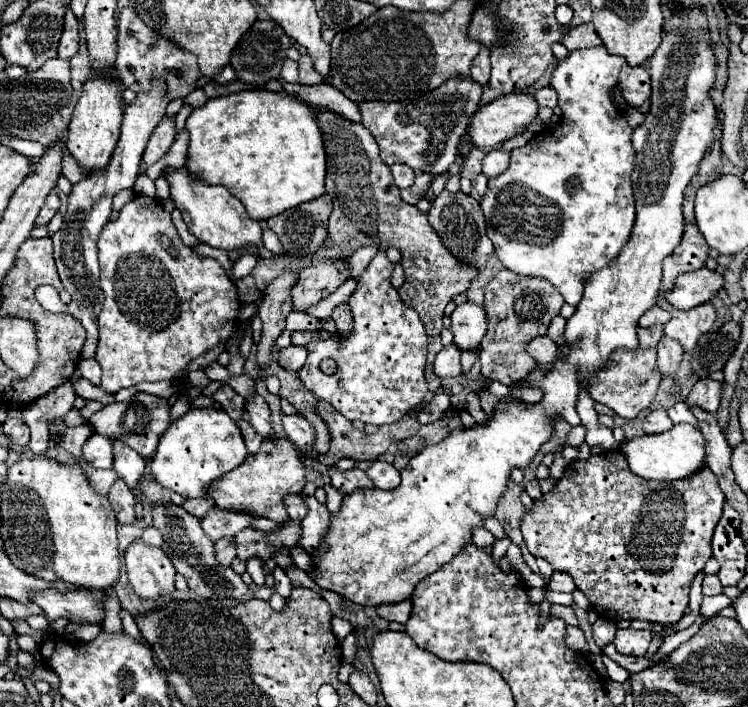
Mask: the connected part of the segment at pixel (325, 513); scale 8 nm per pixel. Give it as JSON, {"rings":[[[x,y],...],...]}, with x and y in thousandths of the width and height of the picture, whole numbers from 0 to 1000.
{"rings":[[[418,702],[408,704],[408,710],[413,716],[413,727],[402,736],[402,761],[397,772],[418,784],[429,772],[429,764],[434,764],[437,758],[437,750],[443,744],[443,724],[437,721],[434,713],[426,713]]]}

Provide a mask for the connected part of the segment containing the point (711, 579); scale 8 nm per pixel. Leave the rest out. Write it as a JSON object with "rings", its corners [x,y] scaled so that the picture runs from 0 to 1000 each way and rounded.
{"rings":[[[945,812],[940,820],[940,840],[955,843],[965,839],[965,827],[959,812]]]}

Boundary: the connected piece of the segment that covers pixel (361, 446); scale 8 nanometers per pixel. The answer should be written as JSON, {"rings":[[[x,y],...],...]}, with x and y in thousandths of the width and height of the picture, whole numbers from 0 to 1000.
{"rings":[[[429,566],[424,569],[421,583],[432,591],[432,597],[437,600],[440,614],[443,614],[443,625],[440,625],[437,642],[426,645],[426,651],[429,651],[432,656],[440,656],[440,659],[451,656],[451,651],[456,651],[456,648],[477,648],[477,651],[507,648],[525,625],[536,625],[536,622],[541,622],[541,620],[549,620],[549,617],[557,614],[557,608],[560,608],[560,597],[557,597],[557,594],[544,594],[544,591],[539,591],[539,594],[533,594],[533,597],[528,597],[528,600],[509,603],[507,611],[501,611],[501,614],[491,614],[491,611],[483,611],[483,608],[477,611],[475,603],[472,603],[461,588],[456,588],[443,571],[434,571],[434,569],[429,569]]]}

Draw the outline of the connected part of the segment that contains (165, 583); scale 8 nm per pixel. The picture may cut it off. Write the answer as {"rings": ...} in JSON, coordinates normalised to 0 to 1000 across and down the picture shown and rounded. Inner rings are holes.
{"rings":[[[180,764],[170,778],[167,778],[167,803],[172,823],[180,835],[180,840],[191,849],[210,849],[213,843],[229,840],[234,835],[234,803],[223,784],[215,775],[202,775],[191,769],[191,764]]]}

